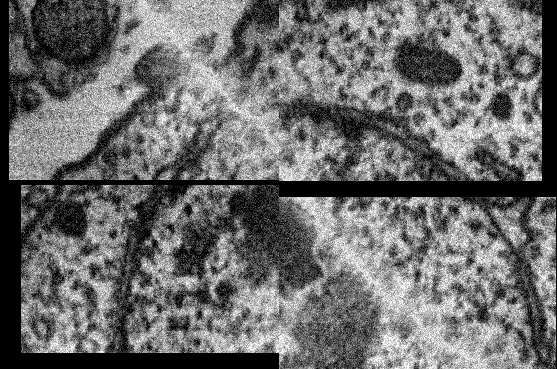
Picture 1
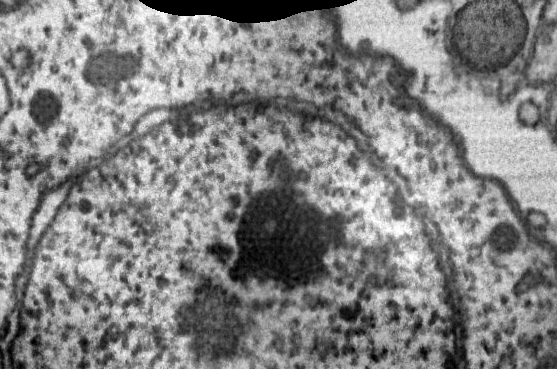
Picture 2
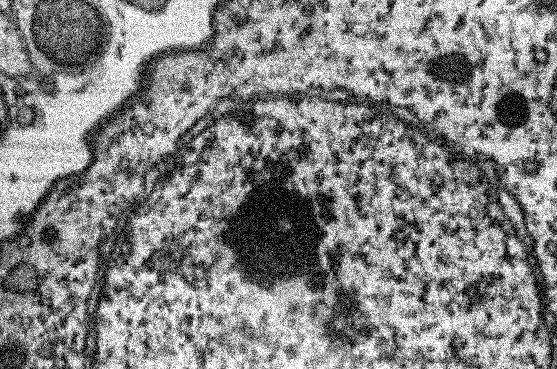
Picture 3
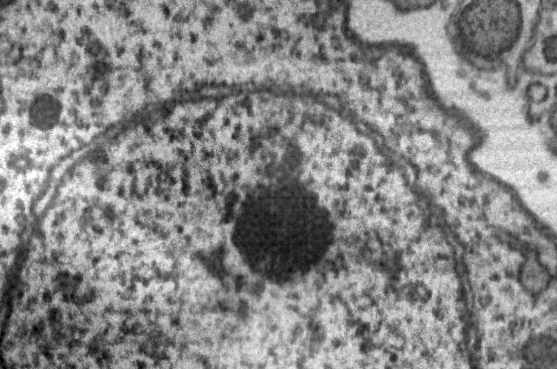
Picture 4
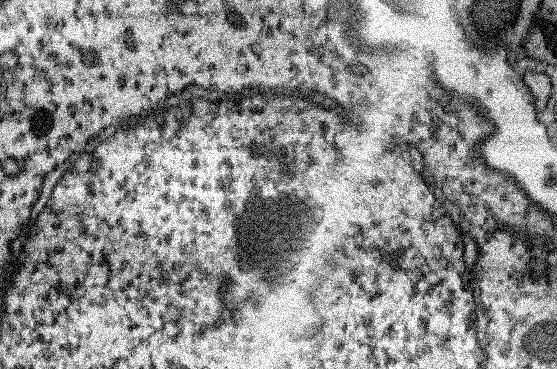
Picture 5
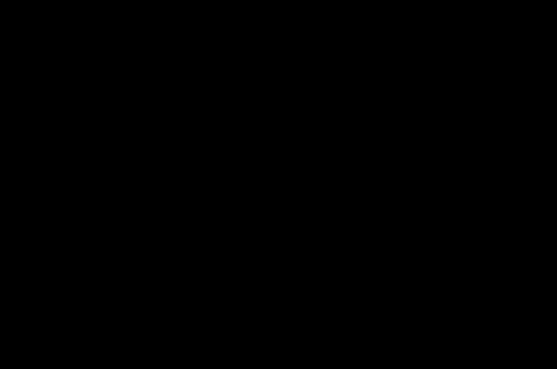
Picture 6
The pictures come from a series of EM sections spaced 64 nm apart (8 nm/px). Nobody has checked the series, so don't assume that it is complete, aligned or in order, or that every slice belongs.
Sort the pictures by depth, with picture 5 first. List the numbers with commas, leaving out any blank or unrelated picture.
5, 4, 3, 2, 1

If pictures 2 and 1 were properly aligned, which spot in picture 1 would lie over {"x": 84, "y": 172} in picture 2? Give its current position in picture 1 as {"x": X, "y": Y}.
{"x": 462, "y": 173}

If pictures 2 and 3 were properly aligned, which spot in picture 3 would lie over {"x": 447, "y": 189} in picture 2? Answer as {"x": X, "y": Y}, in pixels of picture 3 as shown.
{"x": 109, "y": 189}

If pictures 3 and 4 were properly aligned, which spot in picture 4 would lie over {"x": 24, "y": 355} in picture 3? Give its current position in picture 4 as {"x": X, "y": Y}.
{"x": 532, "y": 355}

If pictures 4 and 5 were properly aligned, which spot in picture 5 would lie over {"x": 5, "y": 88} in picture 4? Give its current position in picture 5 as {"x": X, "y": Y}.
{"x": 2, "y": 97}

